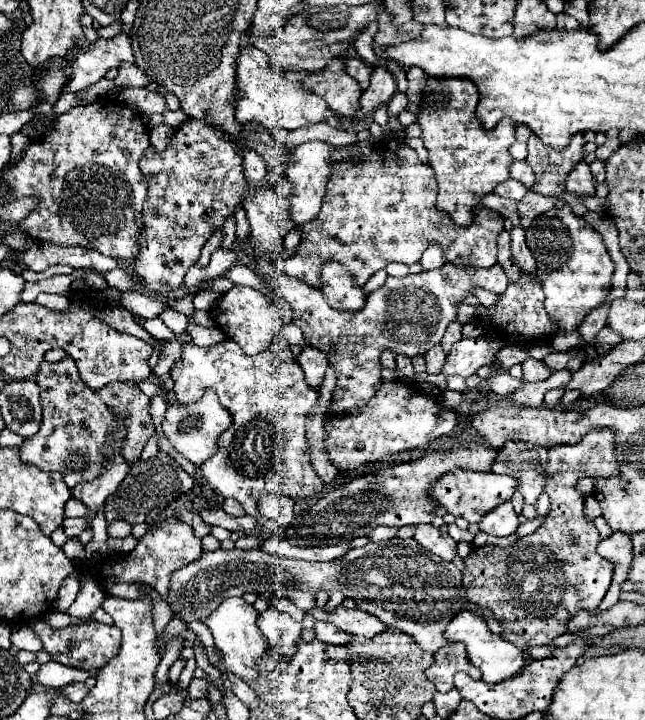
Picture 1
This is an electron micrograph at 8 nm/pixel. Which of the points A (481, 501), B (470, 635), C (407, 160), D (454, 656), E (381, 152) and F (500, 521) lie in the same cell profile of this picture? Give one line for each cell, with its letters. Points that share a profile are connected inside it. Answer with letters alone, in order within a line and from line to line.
A
B
C E
D
F

